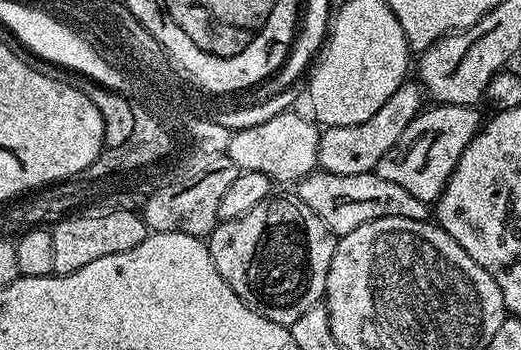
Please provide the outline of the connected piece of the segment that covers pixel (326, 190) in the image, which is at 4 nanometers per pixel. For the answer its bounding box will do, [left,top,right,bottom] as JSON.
[296,168,432,236]

